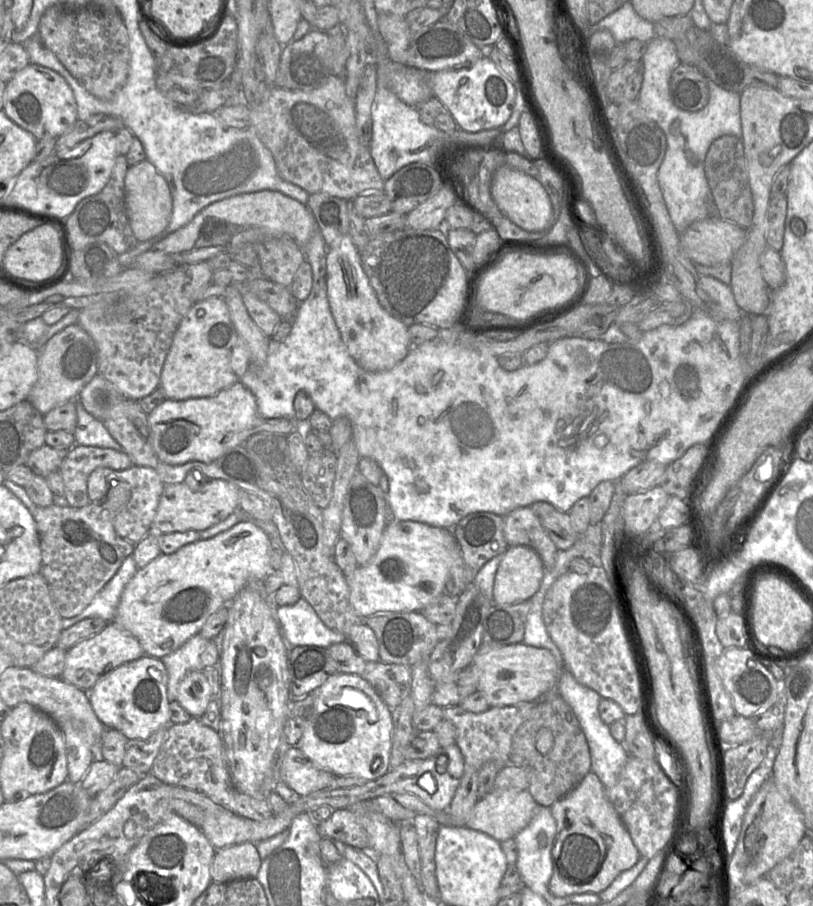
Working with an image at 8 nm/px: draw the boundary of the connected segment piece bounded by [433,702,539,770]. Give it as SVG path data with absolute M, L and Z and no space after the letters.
M519 703L513 706L492 707L481 713L472 713L460 706L442 708L443 720L439 722L433 732L437 735L442 748L457 744L464 757L465 764L480 770L488 761L510 765L509 758L512 738L518 728L526 722L535 707L535 703Z

